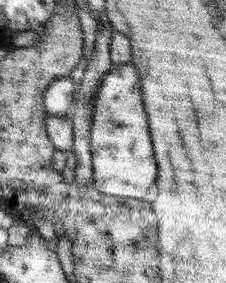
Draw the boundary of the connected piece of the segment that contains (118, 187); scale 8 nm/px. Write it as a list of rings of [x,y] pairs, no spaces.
[[[131,60],[113,63],[109,73],[101,79],[94,96],[89,150],[94,170],[92,185],[103,194],[130,199],[144,198],[156,182],[158,164],[139,88],[139,74]]]

